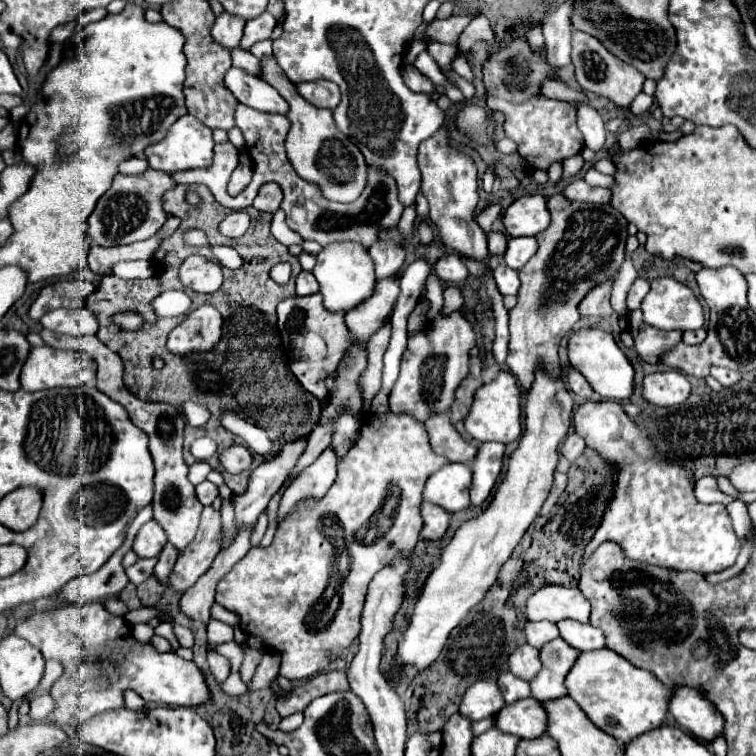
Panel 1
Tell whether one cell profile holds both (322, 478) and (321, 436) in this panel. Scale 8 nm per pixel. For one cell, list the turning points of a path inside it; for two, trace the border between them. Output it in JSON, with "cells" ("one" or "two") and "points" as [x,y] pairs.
{"cells":"two","points":[[292,478],[297,477],[307,466],[310,466],[319,457],[319,454],[330,445]]}

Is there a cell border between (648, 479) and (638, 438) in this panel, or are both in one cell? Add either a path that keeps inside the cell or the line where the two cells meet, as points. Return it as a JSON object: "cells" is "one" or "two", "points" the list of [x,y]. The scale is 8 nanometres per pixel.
{"cells":"one","points":[[650,473]]}

